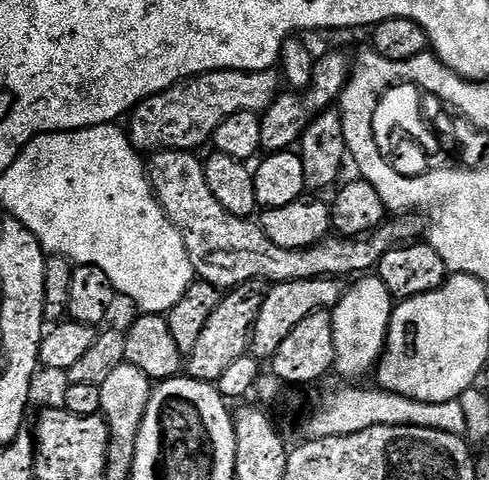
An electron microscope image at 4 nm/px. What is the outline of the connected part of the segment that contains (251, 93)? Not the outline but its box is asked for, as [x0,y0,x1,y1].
[126,71,282,154]

